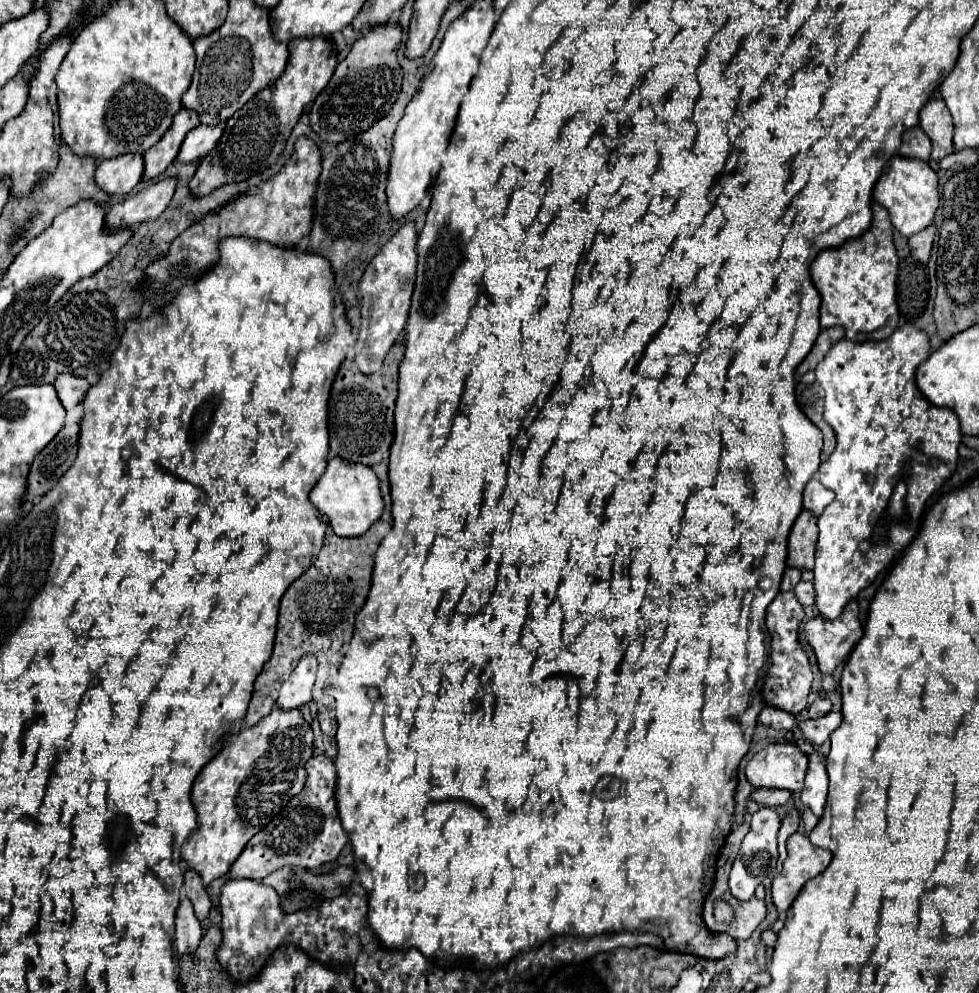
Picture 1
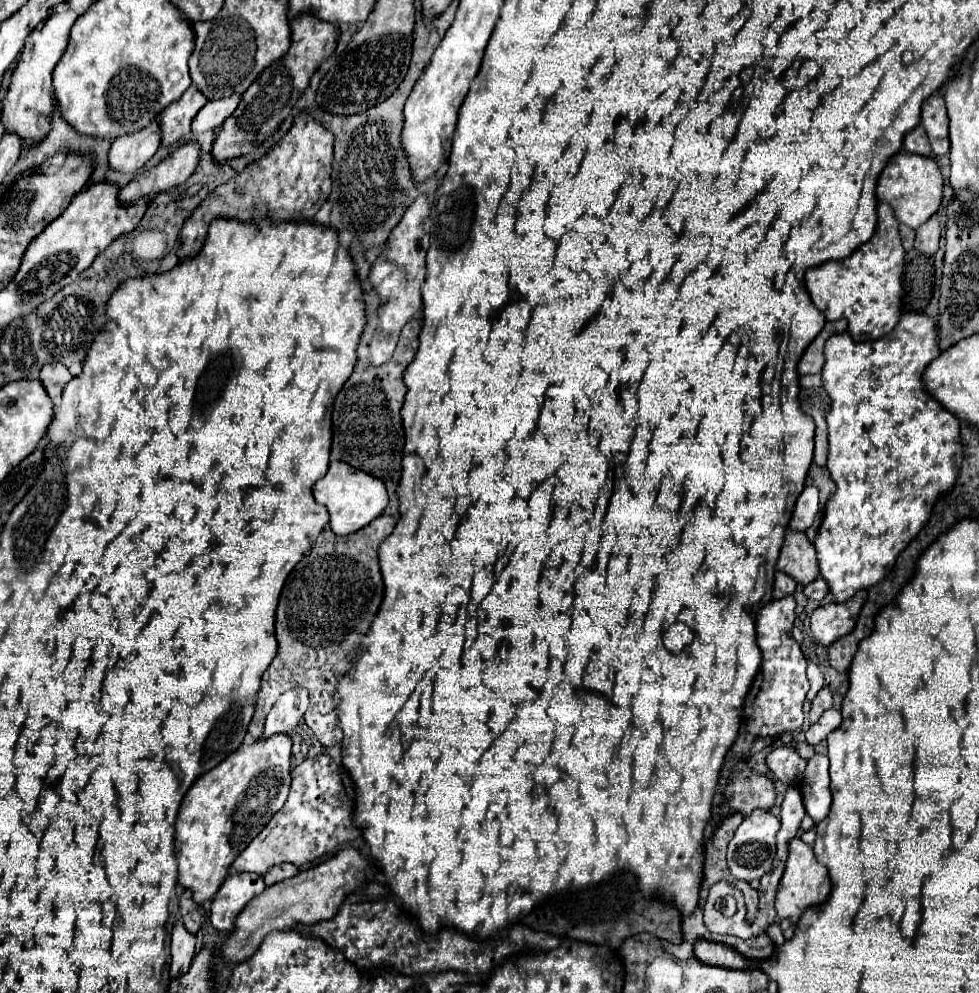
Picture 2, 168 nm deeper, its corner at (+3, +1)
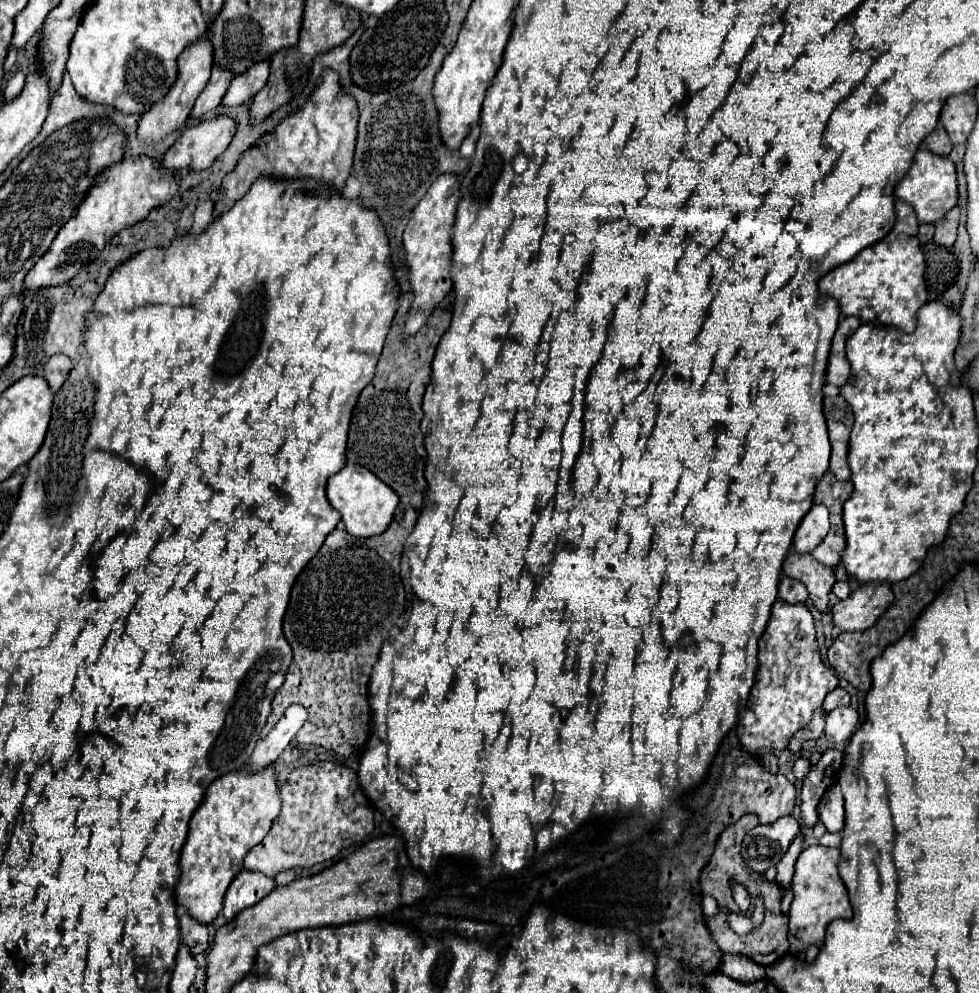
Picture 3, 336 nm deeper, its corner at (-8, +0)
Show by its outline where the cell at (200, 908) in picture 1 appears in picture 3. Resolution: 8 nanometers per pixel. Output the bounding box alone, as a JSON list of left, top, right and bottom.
[179,911,209,955]

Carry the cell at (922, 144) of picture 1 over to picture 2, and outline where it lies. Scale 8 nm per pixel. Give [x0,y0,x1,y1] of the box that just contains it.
[904,124,932,156]

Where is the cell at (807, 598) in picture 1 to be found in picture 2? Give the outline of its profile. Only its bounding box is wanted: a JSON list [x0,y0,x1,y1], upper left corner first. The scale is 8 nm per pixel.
[804,578,828,600]

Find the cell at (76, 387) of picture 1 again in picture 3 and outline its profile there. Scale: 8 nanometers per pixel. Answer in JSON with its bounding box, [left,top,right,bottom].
[45,355,73,393]

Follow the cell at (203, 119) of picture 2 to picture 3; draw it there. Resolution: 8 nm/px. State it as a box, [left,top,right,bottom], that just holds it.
[223,61,269,107]

